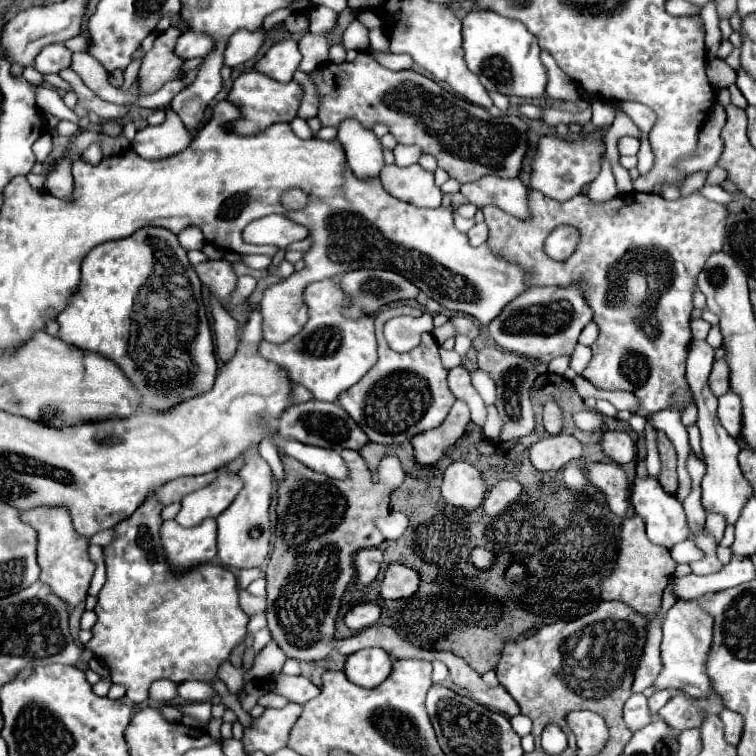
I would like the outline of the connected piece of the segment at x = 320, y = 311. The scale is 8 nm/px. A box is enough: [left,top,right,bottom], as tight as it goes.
[259,279,377,401]

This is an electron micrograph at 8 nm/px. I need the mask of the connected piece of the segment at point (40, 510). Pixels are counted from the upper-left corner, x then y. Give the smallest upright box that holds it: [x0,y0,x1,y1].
[21,507,93,609]

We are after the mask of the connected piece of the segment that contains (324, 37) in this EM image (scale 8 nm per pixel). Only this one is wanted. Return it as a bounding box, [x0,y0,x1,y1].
[299,27,335,71]

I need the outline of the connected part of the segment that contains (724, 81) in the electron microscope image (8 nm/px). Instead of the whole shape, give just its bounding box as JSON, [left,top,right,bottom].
[707,57,737,87]

